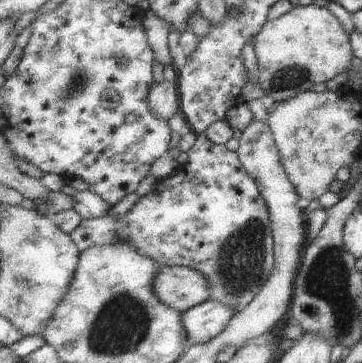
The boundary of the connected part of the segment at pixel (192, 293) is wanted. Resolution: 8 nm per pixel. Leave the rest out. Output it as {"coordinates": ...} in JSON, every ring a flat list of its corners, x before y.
{"coordinates":[[162,266,154,279,154,293,162,303,182,313,210,299,210,283,189,267]]}

